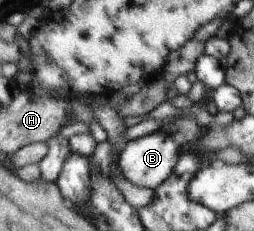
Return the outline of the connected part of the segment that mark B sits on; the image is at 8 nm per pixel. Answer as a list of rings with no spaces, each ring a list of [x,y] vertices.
[[[165,131],[153,132],[128,141],[119,154],[119,168],[122,174],[136,188],[157,189],[170,178],[182,154],[183,144],[176,142],[174,136]]]

